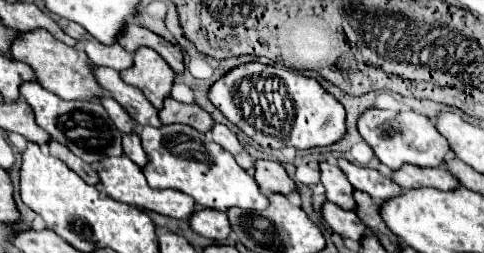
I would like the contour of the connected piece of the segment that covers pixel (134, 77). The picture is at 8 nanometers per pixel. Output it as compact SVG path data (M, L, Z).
M139 47L133 53L133 65L121 73L121 79L127 85L141 89L155 109L163 107L163 99L171 91L173 77L175 71L149 47Z

